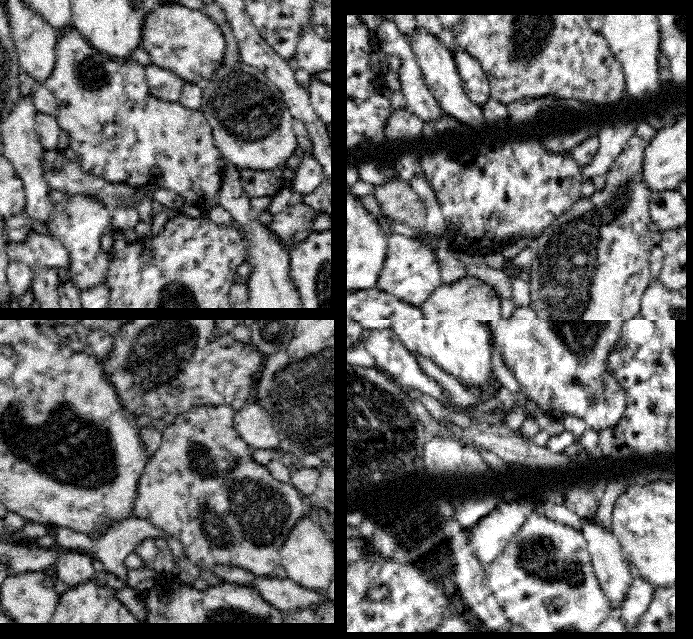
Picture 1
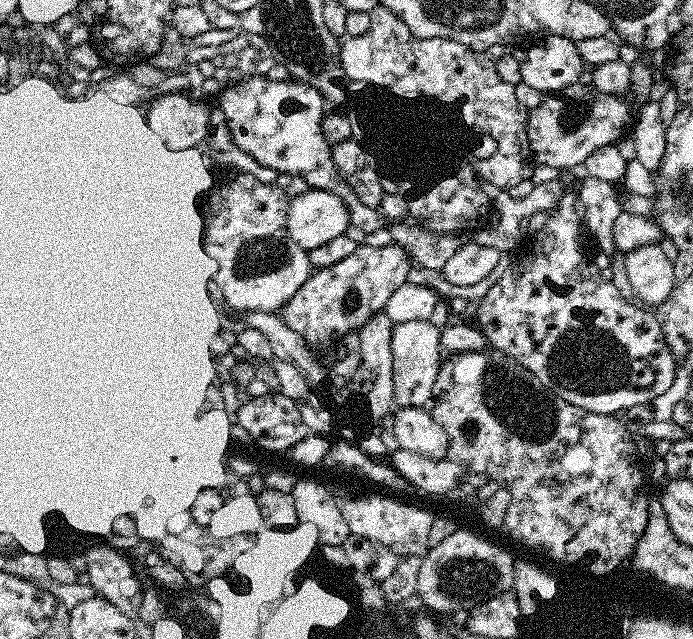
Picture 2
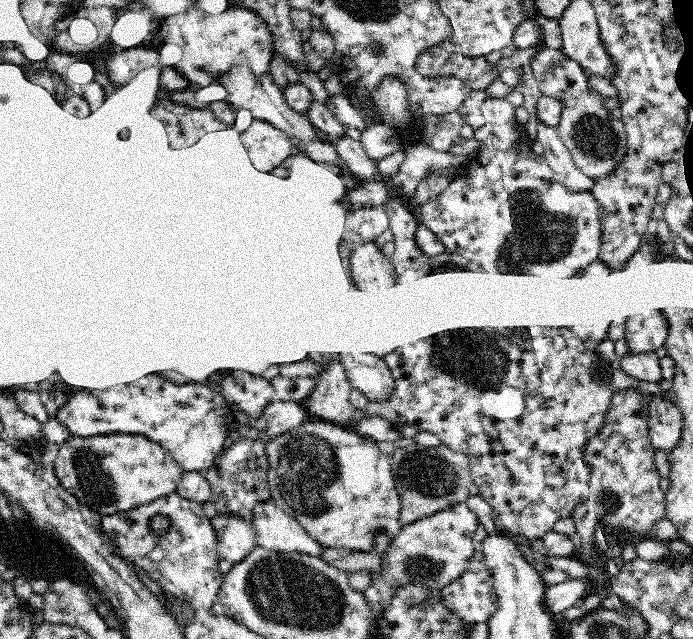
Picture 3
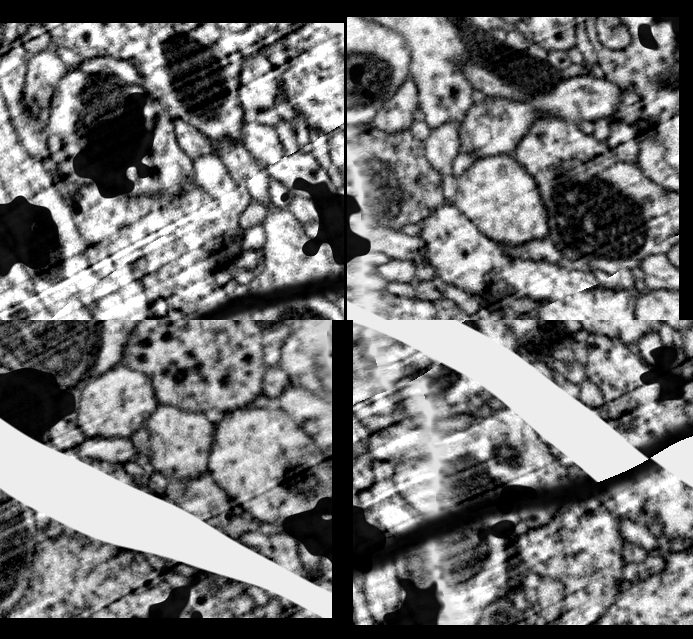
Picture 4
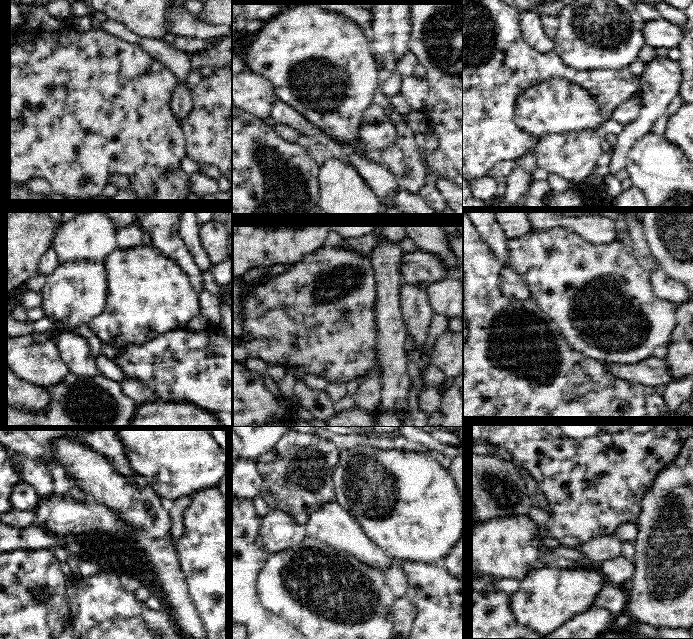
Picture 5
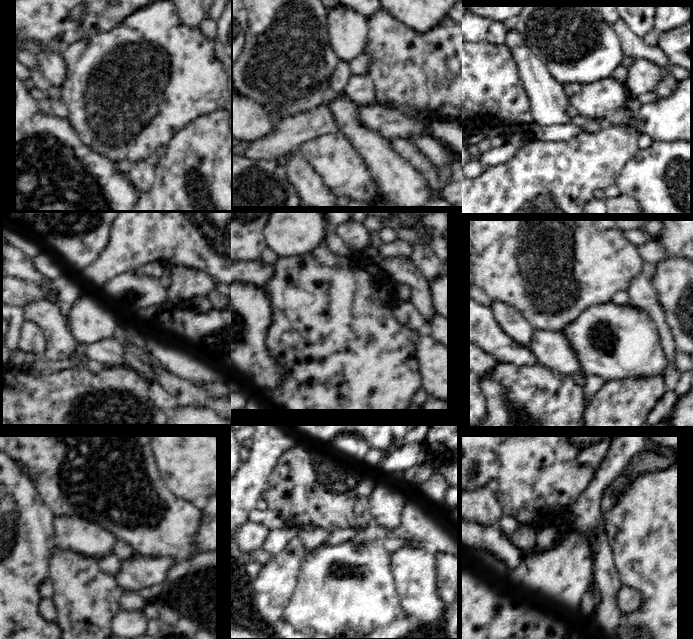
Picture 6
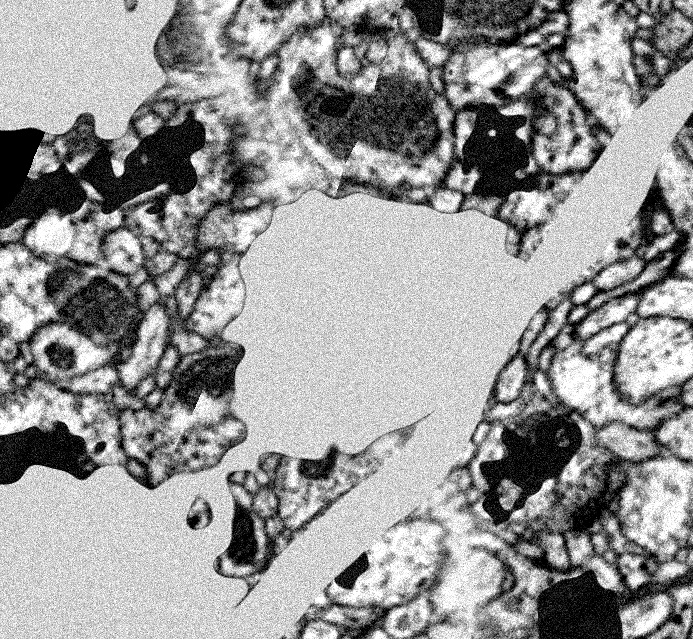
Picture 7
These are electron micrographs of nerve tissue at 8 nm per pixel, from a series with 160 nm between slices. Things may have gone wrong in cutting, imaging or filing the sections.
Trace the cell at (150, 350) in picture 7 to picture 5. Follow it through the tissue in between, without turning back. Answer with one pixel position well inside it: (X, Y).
(250, 93)

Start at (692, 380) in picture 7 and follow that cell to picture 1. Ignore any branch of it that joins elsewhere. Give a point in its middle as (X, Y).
(640, 594)

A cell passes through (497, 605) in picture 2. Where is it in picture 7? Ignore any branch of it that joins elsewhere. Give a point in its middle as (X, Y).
(605, 81)

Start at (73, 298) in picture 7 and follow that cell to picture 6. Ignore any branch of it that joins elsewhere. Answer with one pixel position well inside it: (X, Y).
(286, 65)

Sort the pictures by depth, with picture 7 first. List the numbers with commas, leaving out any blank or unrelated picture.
7, 6, 1, 4, 5, 3, 2

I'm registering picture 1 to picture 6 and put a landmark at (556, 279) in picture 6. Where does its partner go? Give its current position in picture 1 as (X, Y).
(532, 68)

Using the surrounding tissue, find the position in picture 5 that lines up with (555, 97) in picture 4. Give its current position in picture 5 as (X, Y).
(109, 536)

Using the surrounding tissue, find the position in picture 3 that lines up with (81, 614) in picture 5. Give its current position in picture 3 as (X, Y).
(47, 632)

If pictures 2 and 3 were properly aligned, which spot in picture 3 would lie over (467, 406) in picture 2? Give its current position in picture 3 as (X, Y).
(427, 365)

